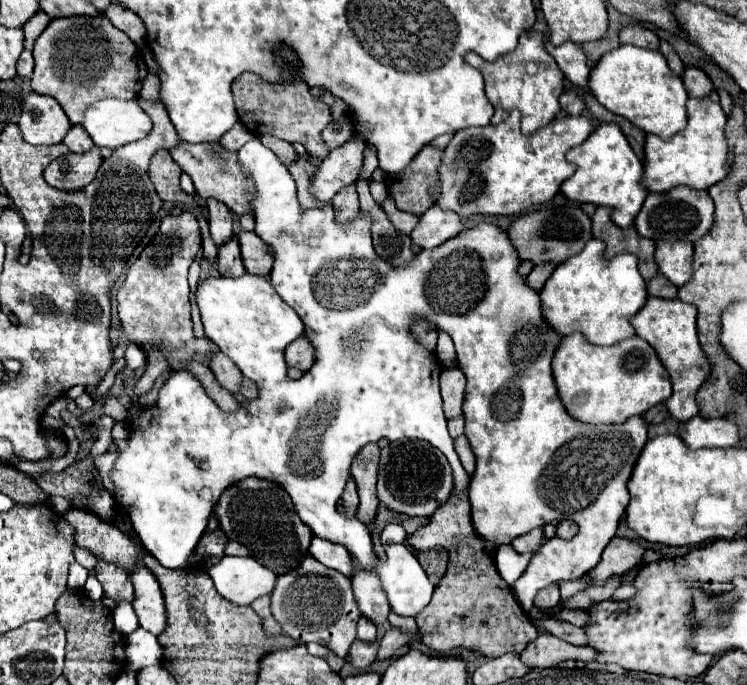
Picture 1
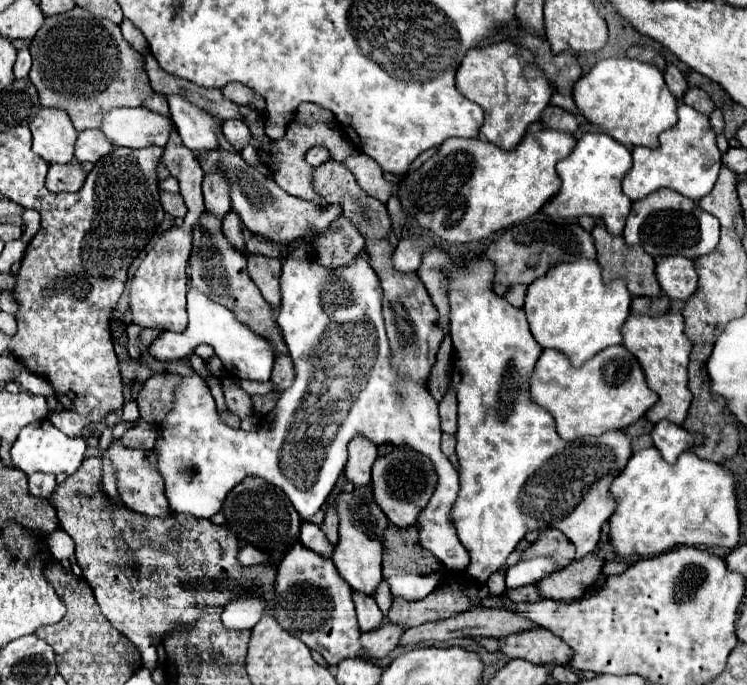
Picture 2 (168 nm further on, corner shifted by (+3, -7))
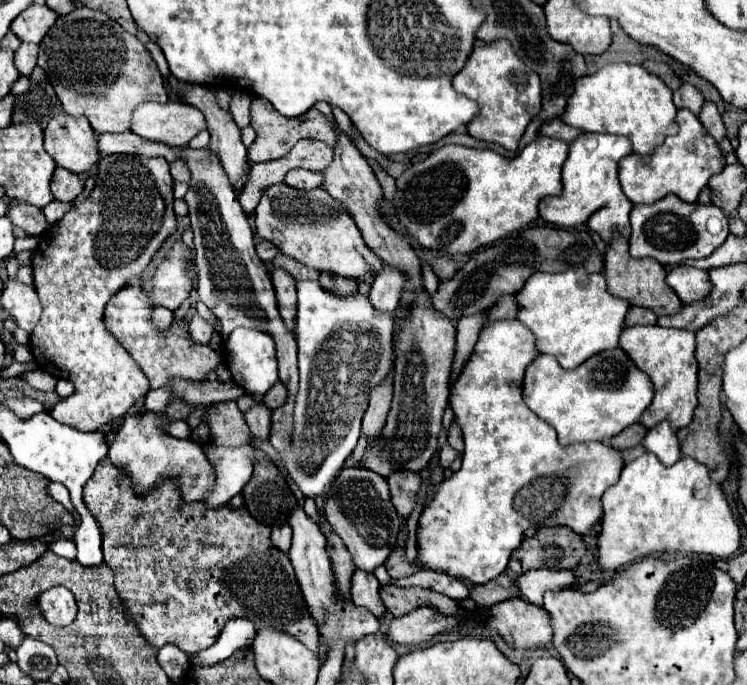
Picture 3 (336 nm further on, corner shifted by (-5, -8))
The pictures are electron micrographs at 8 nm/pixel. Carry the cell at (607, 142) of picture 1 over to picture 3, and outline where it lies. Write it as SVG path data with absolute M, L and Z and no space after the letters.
M581 133L569 145L569 157L563 163L563 193L541 199L541 219L559 227L577 227L587 223L587 227L599 233L607 245L611 243L615 231L628 239L631 234L629 216L634 205L621 191L617 163L629 153L631 143L627 137L611 133Z

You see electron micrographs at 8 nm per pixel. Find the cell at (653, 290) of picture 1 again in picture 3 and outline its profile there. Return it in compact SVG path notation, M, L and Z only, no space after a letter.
M631 307L627 311L625 327L633 327L633 325L653 325L653 323L657 323L657 315L653 315L653 311L649 311L649 309Z

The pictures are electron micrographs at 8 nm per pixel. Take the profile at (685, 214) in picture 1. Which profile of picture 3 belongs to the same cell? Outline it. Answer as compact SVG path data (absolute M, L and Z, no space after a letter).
M667 195L651 205L635 205L631 211L629 253L633 257L651 257L665 263L679 263L683 259L709 257L721 247L729 235L729 221L715 205L685 203L677 195Z

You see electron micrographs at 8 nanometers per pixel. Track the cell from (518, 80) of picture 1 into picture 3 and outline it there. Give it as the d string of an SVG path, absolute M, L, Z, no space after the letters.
M507 41L475 47L465 67L453 77L453 87L479 105L479 113L467 123L467 133L475 139L501 145L507 151L517 151L525 127L541 111L539 75L517 59Z

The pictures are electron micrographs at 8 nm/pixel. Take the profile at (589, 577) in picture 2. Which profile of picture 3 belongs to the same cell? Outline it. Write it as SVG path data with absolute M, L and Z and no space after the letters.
M531 569L521 573L515 579L515 587L519 597L541 607L545 591L561 591L575 583L575 575L571 571L549 571L549 569Z

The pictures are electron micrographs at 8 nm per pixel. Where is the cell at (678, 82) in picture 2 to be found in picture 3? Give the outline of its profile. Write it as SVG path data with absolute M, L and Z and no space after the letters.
M683 83L683 85L673 93L673 103L675 103L677 109L689 109L689 111L693 111L695 115L699 115L705 99L703 99L703 95L701 95L693 85Z

